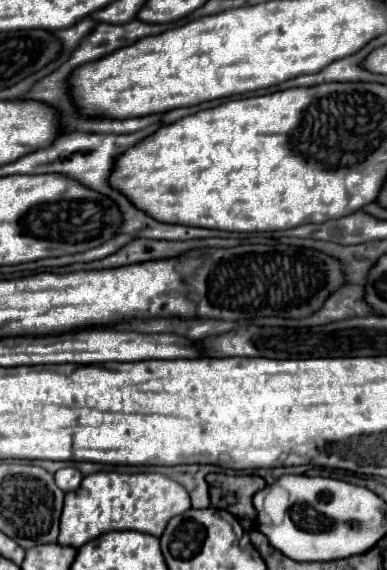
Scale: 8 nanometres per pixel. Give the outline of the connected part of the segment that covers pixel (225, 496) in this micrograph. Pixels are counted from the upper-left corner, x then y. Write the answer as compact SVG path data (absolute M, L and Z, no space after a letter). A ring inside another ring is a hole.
M209 474L207 484L213 508L223 508L241 520L255 522L257 514L251 498L257 490L265 488L265 480L261 476Z

